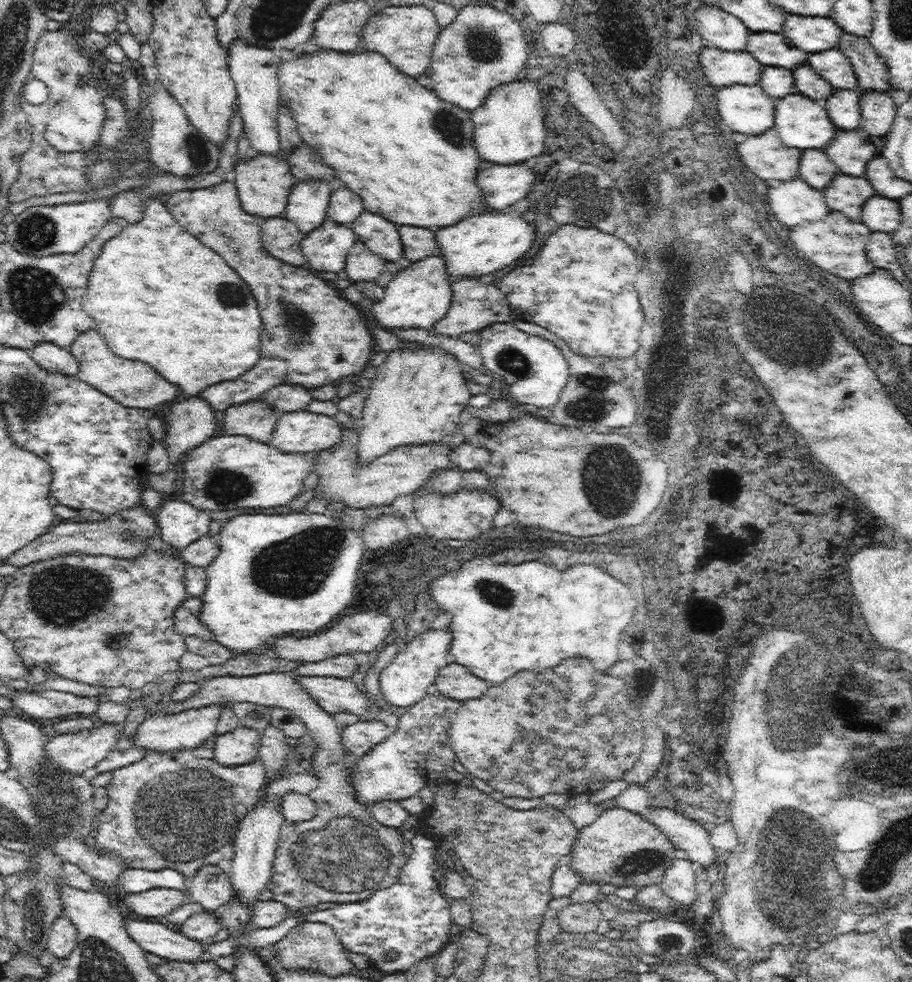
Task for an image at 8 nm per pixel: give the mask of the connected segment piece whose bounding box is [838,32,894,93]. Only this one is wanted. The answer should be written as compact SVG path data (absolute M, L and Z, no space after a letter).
M843 32L838 48L850 59L860 92L892 92L888 67L878 57L870 39Z

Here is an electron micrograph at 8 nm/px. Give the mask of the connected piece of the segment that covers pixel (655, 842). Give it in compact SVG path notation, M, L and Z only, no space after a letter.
M610 808L602 812L593 823L579 830L573 849L568 854L569 865L577 870L582 884L597 882L600 885L614 884L614 886L646 886L649 884L661 884L664 871L675 859L676 848L668 840L668 837L650 820L632 813L624 808Z

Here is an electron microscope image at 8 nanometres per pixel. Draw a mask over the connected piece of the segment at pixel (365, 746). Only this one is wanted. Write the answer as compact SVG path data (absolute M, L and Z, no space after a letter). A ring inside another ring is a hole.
M361 720L342 730L341 742L347 752L361 758L369 753L375 744L386 740L390 733L391 730L380 720Z

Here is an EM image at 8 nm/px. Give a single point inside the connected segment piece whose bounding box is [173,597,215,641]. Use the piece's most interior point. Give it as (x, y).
(186, 617)

